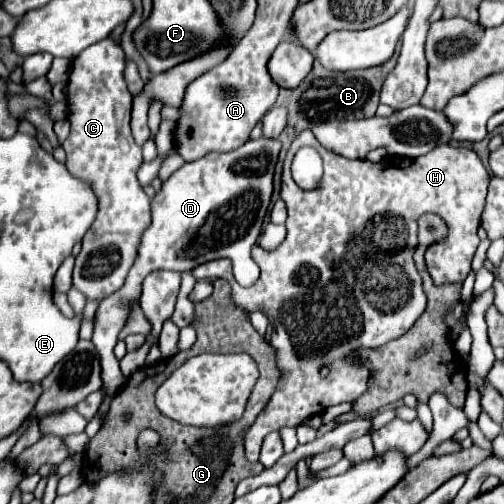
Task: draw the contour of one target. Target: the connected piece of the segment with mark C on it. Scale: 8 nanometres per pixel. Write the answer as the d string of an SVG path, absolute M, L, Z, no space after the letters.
M103 39L87 47L79 57L73 59L71 75L69 75L71 135L63 143L63 149L67 153L67 169L71 161L69 173L91 185L99 207L93 225L83 237L83 249L75 257L75 269L73 269L73 287L81 291L87 297L87 301L101 301L123 287L127 271L131 269L135 259L139 233L143 233L143 229L149 225L149 197L143 193L135 177L135 169L141 165L143 159L141 159L141 149L135 145L129 129L131 93L123 79L123 69L125 69L125 53L121 45L117 45L113 39Z

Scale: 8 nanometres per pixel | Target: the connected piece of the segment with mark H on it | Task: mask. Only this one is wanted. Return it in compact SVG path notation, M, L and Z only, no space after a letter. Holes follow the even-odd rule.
M305 129L301 131L295 141L291 143L289 147L289 153L287 153L287 159L283 163L283 173L281 173L281 199L285 201L287 205L287 211L289 211L289 217L287 217L287 237L285 241L273 249L273 251L266 251L258 244L254 245L252 249L252 257L255 263L261 267L261 277L257 279L255 285L251 287L241 287L235 279L233 279L233 273L231 273L231 259L215 259L215 261L209 261L209 263L203 263L199 267L195 267L191 273L197 281L201 279L215 279L215 277L223 277L231 283L231 301L241 307L245 313L253 313L253 311L261 311L269 317L271 325L273 325L273 333L271 333L271 345L273 349L277 349L277 367L281 371L281 377L279 377L279 383L277 383L277 389L273 391L269 403L265 405L265 409L257 415L255 423L245 431L245 457L255 463L259 459L259 449L261 449L261 443L263 443L263 437L271 431L277 431L279 427L285 427L285 425L291 425L291 427L297 427L299 423L303 423L305 419L313 417L315 413L321 415L327 407L331 405L339 405L339 403L345 403L345 401L355 401L359 399L365 391L367 391L367 379L369 379L369 369L363 367L361 363L361 357L359 357L359 351L365 349L365 347L379 347L379 345L385 345L387 341L393 341L397 337L401 337L403 333L407 333L413 323L419 319L419 315L425 311L425 305L427 305L427 295L423 291L423 285L421 285L421 275L417 273L415 269L415 263L413 263L413 251L417 247L417 219L419 215L423 213L437 213L441 215L447 225L449 225L449 237L443 241L443 243L437 243L437 245L431 245L427 249L427 267L429 267L429 273L431 277L435 279L435 283L443 283L443 281L463 281L467 277L467 273L471 271L471 261L473 261L473 255L477 251L477 245L479 245L479 237L477 237L477 229L479 229L479 223L481 223L481 213L483 213L483 207L485 207L485 195L487 195L487 185L489 185L489 171L483 167L481 159L477 157L475 151L467 149L467 147L451 147L449 143L445 145L437 145L433 151L429 151L427 155L421 155L421 157L415 157L415 159L403 159L403 157L385 157L383 161L379 163L371 163L367 159L347 159L347 157L341 157L329 149L325 149L317 139L315 135ZM301 147L313 147L321 159L323 159L323 165L325 165L325 173L323 173L323 179L319 183L319 187L315 189L301 189L293 177L291 177L291 159L293 155L297 153L297 149ZM321 369L329 369L329 375L323 377L321 375Z

